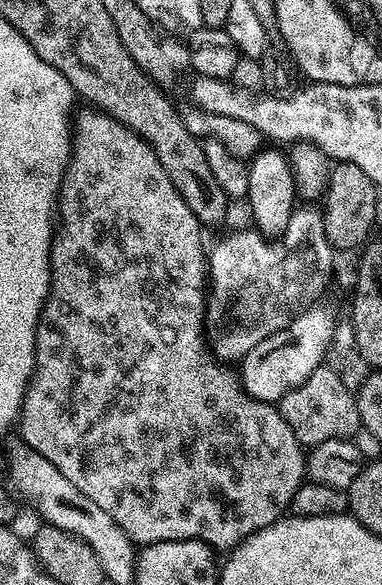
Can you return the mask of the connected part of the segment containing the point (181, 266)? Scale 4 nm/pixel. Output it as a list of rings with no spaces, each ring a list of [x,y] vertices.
[[[93,108],[84,109],[79,111],[78,114],[76,111],[75,117],[71,122],[69,166],[65,169],[65,177],[61,179],[61,189],[58,193],[55,207],[53,246],[49,250],[49,297],[46,298],[45,307],[41,309],[41,318],[37,321],[35,364],[33,365],[33,374],[29,378],[29,386],[25,390],[25,399],[21,405],[19,415],[21,434],[19,434],[19,438],[32,450],[39,452],[39,456],[47,456],[47,460],[51,460],[51,464],[55,464],[55,468],[59,468],[59,472],[63,472],[63,476],[67,476],[67,480],[71,480],[71,484],[75,484],[75,488],[79,488],[79,492],[83,492],[83,496],[87,496],[87,500],[95,500],[95,504],[99,504],[99,508],[103,508],[103,512],[107,512],[107,516],[111,516],[111,520],[115,520],[115,524],[119,524],[119,528],[123,528],[125,535],[138,547],[150,546],[156,542],[170,542],[171,540],[182,542],[183,540],[197,538],[218,551],[225,549],[225,551],[228,551],[230,548],[238,546],[244,538],[250,538],[257,530],[262,530],[271,525],[272,522],[277,522],[292,507],[295,492],[307,478],[307,454],[302,447],[301,441],[295,436],[295,432],[291,432],[291,424],[287,424],[287,420],[283,420],[280,409],[276,405],[260,402],[252,398],[245,391],[245,385],[241,382],[240,373],[236,369],[228,370],[225,366],[217,366],[216,360],[209,355],[209,350],[205,347],[207,250],[206,247],[201,247],[203,227],[195,216],[195,212],[191,212],[191,208],[187,208],[183,196],[179,196],[175,184],[171,184],[171,176],[167,176],[167,172],[163,172],[163,164],[159,164],[159,156],[155,156],[153,149],[130,126],[124,126],[123,123],[115,120],[110,114],[98,112]]]

